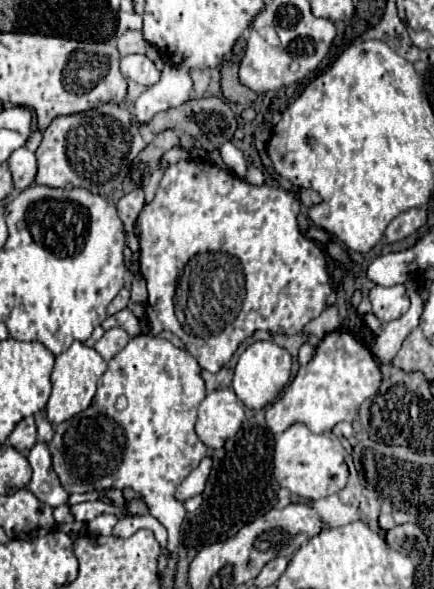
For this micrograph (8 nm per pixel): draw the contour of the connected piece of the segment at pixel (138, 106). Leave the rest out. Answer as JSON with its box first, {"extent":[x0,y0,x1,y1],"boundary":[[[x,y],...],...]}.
{"extent":[133,64,193,124],"boundary":[[[165,64],[157,84],[145,88],[133,106],[133,114],[141,124],[147,124],[155,114],[193,98],[193,80],[187,68]]]}

